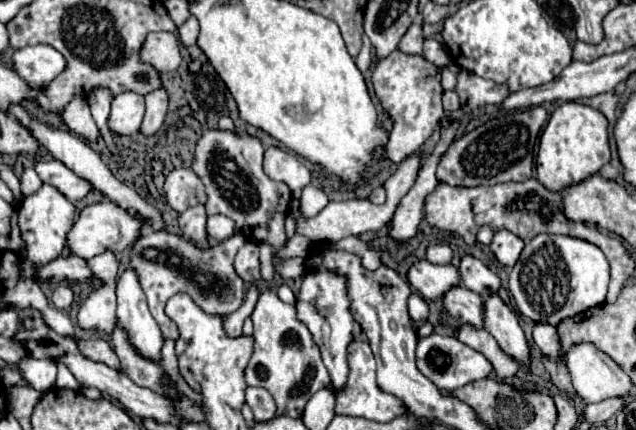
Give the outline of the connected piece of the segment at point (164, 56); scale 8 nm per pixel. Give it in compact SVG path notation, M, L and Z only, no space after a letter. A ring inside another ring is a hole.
M149 33L141 47L141 61L153 65L159 73L171 73L179 67L179 43L173 33Z

